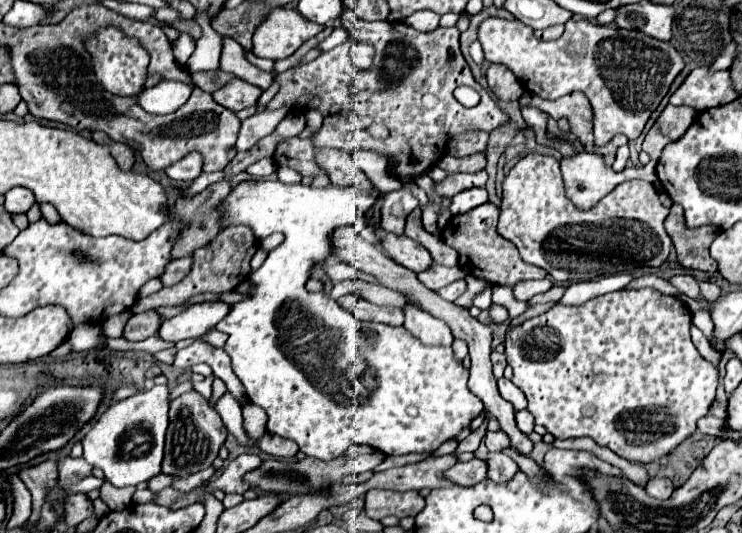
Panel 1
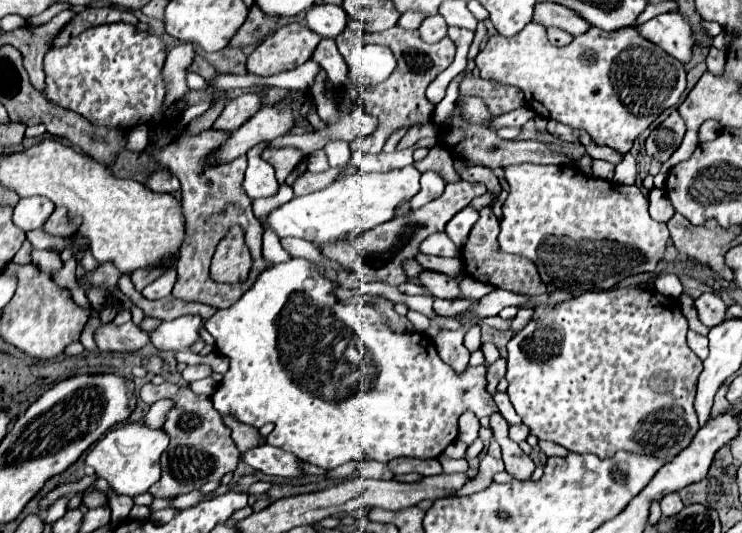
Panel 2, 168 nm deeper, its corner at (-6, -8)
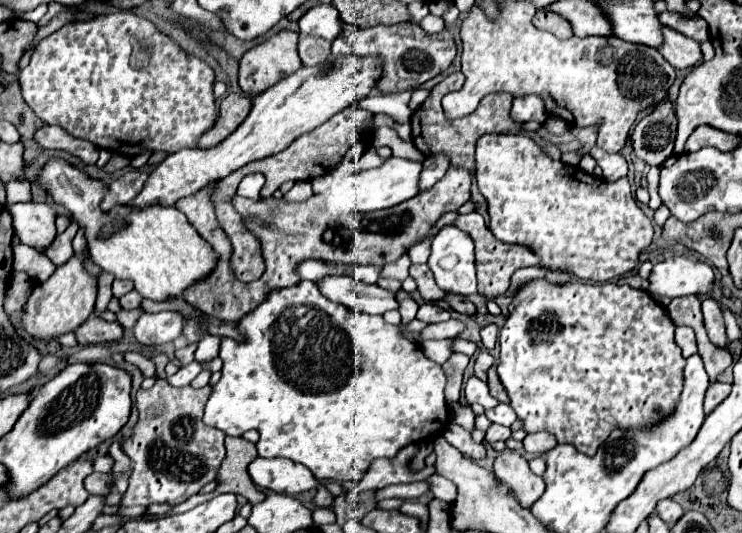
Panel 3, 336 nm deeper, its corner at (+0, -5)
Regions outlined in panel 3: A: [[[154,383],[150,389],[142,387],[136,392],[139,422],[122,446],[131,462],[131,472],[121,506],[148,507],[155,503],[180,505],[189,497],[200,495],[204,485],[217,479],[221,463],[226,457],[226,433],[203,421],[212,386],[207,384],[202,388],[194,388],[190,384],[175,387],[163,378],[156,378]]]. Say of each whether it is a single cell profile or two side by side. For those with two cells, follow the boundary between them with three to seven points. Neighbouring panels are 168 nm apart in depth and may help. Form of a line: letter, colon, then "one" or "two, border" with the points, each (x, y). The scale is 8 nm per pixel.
A: one

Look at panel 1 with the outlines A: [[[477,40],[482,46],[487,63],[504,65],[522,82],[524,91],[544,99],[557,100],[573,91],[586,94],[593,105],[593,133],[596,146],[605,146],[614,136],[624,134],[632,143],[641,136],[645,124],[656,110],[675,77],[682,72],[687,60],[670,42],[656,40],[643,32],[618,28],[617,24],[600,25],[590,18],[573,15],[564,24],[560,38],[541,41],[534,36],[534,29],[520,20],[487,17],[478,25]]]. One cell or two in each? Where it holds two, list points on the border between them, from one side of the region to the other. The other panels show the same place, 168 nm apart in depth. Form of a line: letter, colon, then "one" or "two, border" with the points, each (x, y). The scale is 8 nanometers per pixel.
A: one

